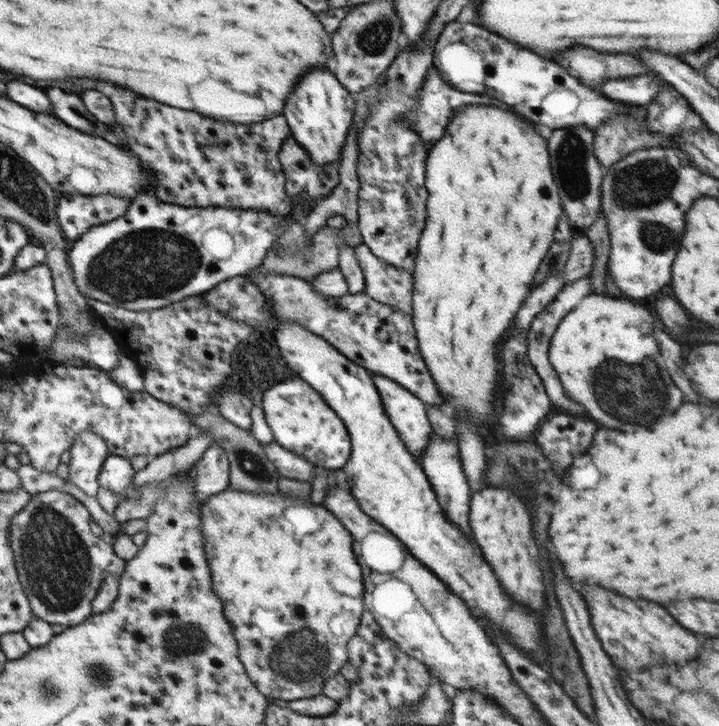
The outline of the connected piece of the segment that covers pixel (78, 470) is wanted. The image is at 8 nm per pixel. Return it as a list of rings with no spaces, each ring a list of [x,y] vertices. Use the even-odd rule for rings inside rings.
[[[83,432],[71,451],[73,459],[68,481],[88,496],[97,497],[102,487],[100,477],[112,455],[110,444],[98,432]]]

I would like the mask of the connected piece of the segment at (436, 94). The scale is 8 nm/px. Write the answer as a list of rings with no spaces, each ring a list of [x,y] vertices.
[[[435,64],[431,67],[431,70],[427,72],[427,76],[423,80],[423,84],[419,90],[419,103],[417,104],[417,108],[415,108],[415,110],[409,110],[407,115],[405,115],[405,119],[408,120],[409,125],[423,137],[428,152],[442,139],[442,134],[444,134],[446,124],[448,124],[448,116],[452,118],[452,114],[454,114],[458,108],[466,106],[466,104],[488,104],[488,106],[498,106],[498,108],[515,112],[514,108],[510,108],[510,106],[506,106],[504,102],[494,100],[494,98],[490,98],[490,96],[484,96],[484,94],[466,94],[463,90],[462,92],[458,92],[458,89],[455,87],[452,88],[453,85],[448,84],[444,79],[442,72],[440,72],[440,67],[440,64]]]

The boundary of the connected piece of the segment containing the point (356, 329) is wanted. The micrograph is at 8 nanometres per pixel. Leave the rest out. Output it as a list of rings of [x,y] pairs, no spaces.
[[[266,273],[256,280],[261,290],[276,304],[277,319],[306,324],[312,332],[329,340],[344,356],[368,369],[372,374],[390,377],[415,393],[427,406],[445,406],[436,381],[418,350],[418,339],[412,318],[382,304],[362,293],[350,293],[342,297],[324,297],[318,293],[312,281],[302,277]]]

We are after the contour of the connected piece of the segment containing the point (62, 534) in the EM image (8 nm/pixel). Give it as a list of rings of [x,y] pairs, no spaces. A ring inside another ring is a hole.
[[[62,490],[36,493],[14,520],[11,541],[24,588],[37,618],[66,628],[84,624],[95,612],[94,603],[110,575],[122,578],[128,562],[115,549],[116,535],[106,532],[91,509]]]

